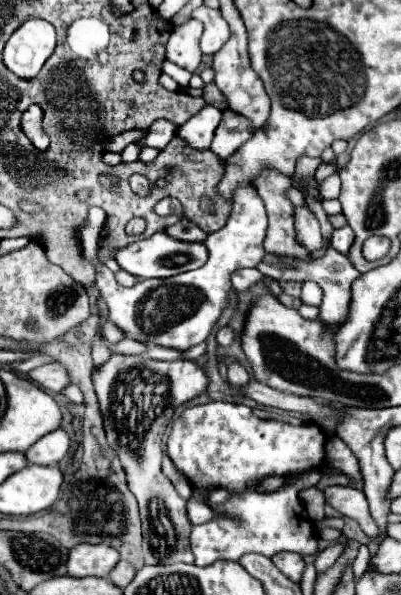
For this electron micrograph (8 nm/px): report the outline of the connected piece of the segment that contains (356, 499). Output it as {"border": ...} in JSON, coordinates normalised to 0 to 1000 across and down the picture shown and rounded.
{"border":[[[820,817],[810,824],[810,837],[840,861],[850,861],[865,871],[880,871],[915,901],[945,901],[940,884],[930,884],[930,871],[920,864],[920,844],[905,824],[875,817]]]}

